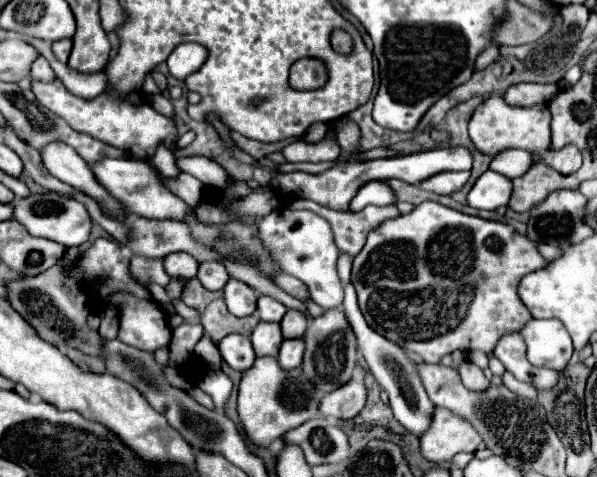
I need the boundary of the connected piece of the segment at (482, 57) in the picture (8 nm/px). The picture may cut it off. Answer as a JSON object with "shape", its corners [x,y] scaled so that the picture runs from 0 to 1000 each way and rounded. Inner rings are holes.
{"shape":[[[821,94],[821,99],[814,99],[804,115],[801,115],[801,124],[797,124],[797,145],[811,145],[817,132],[824,132],[824,128],[831,128],[834,124],[834,107]]]}

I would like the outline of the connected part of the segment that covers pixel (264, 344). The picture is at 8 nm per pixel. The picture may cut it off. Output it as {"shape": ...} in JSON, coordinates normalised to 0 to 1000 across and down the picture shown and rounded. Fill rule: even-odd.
{"shape":[[[432,677],[419,702],[419,715],[429,748],[462,748],[476,711],[469,702],[466,677]]]}

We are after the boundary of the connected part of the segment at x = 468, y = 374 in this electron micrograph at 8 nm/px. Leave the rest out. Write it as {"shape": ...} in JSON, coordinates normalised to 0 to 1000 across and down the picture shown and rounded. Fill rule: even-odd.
{"shape":[[[777,757],[777,761],[771,765],[767,782],[771,782],[771,795],[774,795],[777,811],[787,816],[787,820],[814,820],[814,816],[821,811],[821,799],[811,790],[807,774],[797,769],[797,765],[787,761],[787,757]]]}

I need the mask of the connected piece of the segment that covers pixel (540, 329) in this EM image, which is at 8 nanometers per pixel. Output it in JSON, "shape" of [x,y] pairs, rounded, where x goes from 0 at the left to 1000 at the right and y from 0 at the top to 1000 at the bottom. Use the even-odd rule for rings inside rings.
{"shape":[[[891,669],[871,690],[871,702],[881,715],[881,744],[891,765],[948,774],[958,748],[958,711],[935,669]]]}

